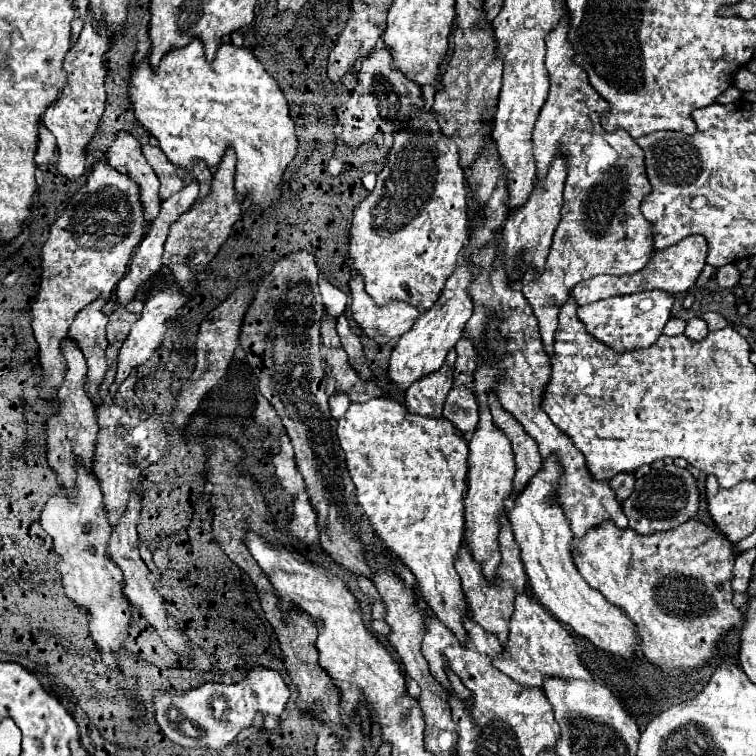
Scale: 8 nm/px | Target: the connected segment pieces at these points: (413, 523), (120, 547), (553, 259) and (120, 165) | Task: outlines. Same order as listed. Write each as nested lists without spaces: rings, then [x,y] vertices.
[[[387,396],[371,398],[367,402],[353,402],[347,414],[337,424],[339,444],[345,452],[349,476],[357,488],[357,500],[373,524],[381,542],[403,560],[419,582],[419,594],[429,604],[431,612],[457,636],[467,642],[463,618],[471,608],[465,600],[461,578],[455,570],[455,558],[461,550],[465,532],[463,498],[467,494],[467,440],[445,418],[427,418],[407,412],[407,406]]]
[[[135,490],[135,494],[131,494],[131,502],[127,502],[127,510],[123,514],[123,518],[119,518],[119,526],[113,526],[113,532],[111,532],[111,538],[109,538],[109,544],[107,544],[107,552],[109,556],[113,558],[115,566],[121,568],[123,572],[123,596],[141,612],[141,616],[157,628],[159,636],[163,638],[163,642],[177,654],[185,656],[185,658],[191,658],[191,648],[189,648],[189,640],[187,636],[183,634],[183,630],[177,630],[177,628],[171,628],[167,624],[167,612],[165,612],[165,602],[163,598],[159,596],[159,592],[155,590],[153,582],[151,582],[151,572],[149,568],[145,566],[145,562],[141,560],[139,556],[139,540],[137,540],[137,520],[139,520],[139,510],[141,510],[141,490]]]
[[[565,18],[549,36],[547,36],[547,54],[545,54],[545,66],[551,80],[549,98],[537,118],[535,132],[533,132],[533,144],[535,144],[535,164],[537,164],[537,176],[543,178],[553,156],[557,154],[557,148],[567,156],[567,180],[565,180],[565,192],[563,192],[563,206],[561,206],[561,222],[553,234],[553,244],[549,248],[549,256],[545,262],[545,272],[539,278],[533,278],[527,274],[523,278],[523,294],[533,308],[533,314],[537,318],[539,336],[543,342],[543,350],[549,358],[553,358],[553,334],[557,330],[557,316],[559,308],[567,302],[571,296],[571,290],[593,276],[599,274],[613,274],[613,276],[625,276],[635,274],[643,266],[647,266],[649,258],[655,252],[653,246],[653,226],[643,218],[639,204],[641,200],[651,192],[651,184],[647,182],[645,172],[645,158],[643,148],[627,134],[627,132],[603,132],[601,118],[609,112],[609,102],[605,98],[599,98],[595,88],[589,84],[587,74],[579,66],[573,64],[573,48],[567,42],[567,30],[569,30],[569,18]]]
[[[117,132],[113,144],[105,152],[107,162],[117,168],[119,172],[129,174],[141,188],[141,200],[145,210],[145,220],[151,222],[159,214],[159,178],[155,176],[155,170],[147,164],[141,144],[137,138],[133,138],[129,132]]]

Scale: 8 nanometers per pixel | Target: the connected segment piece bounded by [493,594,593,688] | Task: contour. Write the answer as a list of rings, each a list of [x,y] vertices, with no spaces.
[[[519,594],[515,598],[515,612],[509,626],[509,646],[503,650],[503,658],[497,658],[493,664],[503,674],[513,678],[513,682],[529,688],[543,688],[547,678],[593,680],[591,674],[581,666],[575,636],[557,618],[553,618],[549,610],[545,610],[527,594]]]

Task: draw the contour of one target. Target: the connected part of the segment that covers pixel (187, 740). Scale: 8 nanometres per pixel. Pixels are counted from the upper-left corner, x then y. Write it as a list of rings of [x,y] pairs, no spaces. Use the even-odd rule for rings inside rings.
[[[253,666],[245,678],[237,684],[223,684],[223,682],[205,682],[203,686],[185,690],[185,692],[171,692],[153,688],[153,708],[155,708],[155,720],[161,726],[163,734],[173,740],[179,746],[187,748],[207,748],[221,752],[225,750],[235,736],[249,728],[253,724],[255,712],[261,714],[273,714],[281,716],[285,710],[285,704],[289,700],[289,688],[285,686],[285,680],[279,672],[265,668],[265,666]],[[191,722],[202,732],[203,738],[193,738],[183,732],[183,724]]]

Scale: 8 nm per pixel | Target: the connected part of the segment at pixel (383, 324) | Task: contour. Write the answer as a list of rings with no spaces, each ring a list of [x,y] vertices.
[[[359,274],[351,276],[349,288],[353,320],[379,344],[395,344],[419,316],[417,308],[401,300],[389,300],[385,306],[377,306],[375,300],[363,292],[363,278],[359,278]]]

